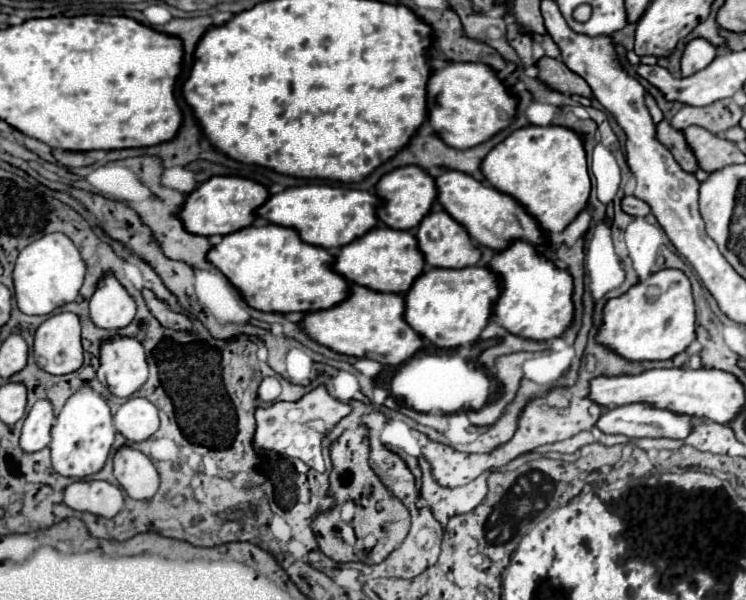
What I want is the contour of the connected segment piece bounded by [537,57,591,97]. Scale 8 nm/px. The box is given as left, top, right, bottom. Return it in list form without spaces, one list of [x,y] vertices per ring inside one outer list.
[[[543,57],[543,59],[537,61],[537,69],[539,69],[537,79],[543,81],[547,87],[551,87],[551,89],[555,89],[559,93],[591,97],[589,85],[579,75],[575,75],[573,71],[569,71],[565,63],[561,63],[557,59]]]

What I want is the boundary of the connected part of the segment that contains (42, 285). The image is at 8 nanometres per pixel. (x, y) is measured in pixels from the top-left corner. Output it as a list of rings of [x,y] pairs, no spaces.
[[[49,233],[27,245],[15,263],[15,301],[25,315],[51,315],[65,303],[75,301],[85,277],[85,263],[73,245],[73,241],[63,233]]]

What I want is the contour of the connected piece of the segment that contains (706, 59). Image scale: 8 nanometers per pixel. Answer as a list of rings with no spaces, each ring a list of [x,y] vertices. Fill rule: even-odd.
[[[703,37],[691,39],[681,57],[681,75],[689,77],[689,75],[705,69],[717,55],[719,55],[719,49],[713,43],[705,41]]]

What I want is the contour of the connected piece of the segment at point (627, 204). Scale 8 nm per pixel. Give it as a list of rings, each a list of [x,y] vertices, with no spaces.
[[[625,195],[625,197],[621,199],[621,209],[623,209],[627,215],[633,215],[633,217],[645,217],[645,215],[651,213],[649,205],[647,205],[645,201],[633,197],[633,195]]]

